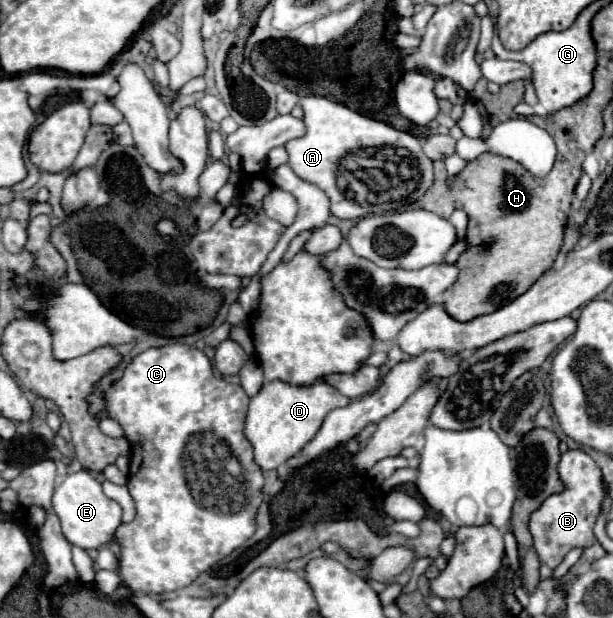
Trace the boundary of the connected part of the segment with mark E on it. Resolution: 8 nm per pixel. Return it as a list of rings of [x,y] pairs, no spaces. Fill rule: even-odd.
[[[88,470],[66,474],[66,478],[54,490],[52,510],[60,518],[62,532],[66,536],[66,540],[74,546],[84,548],[84,550],[102,548],[102,546],[110,544],[116,528],[120,526],[120,516],[122,516],[120,504],[116,504],[114,500],[104,496],[102,486]]]

